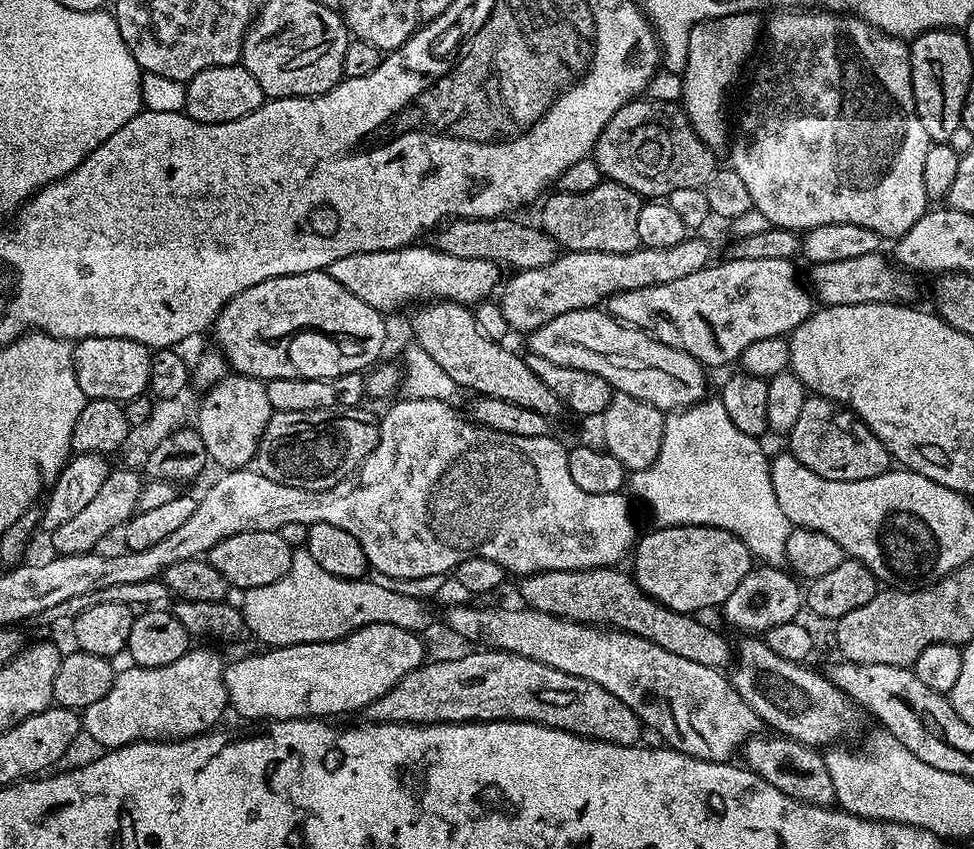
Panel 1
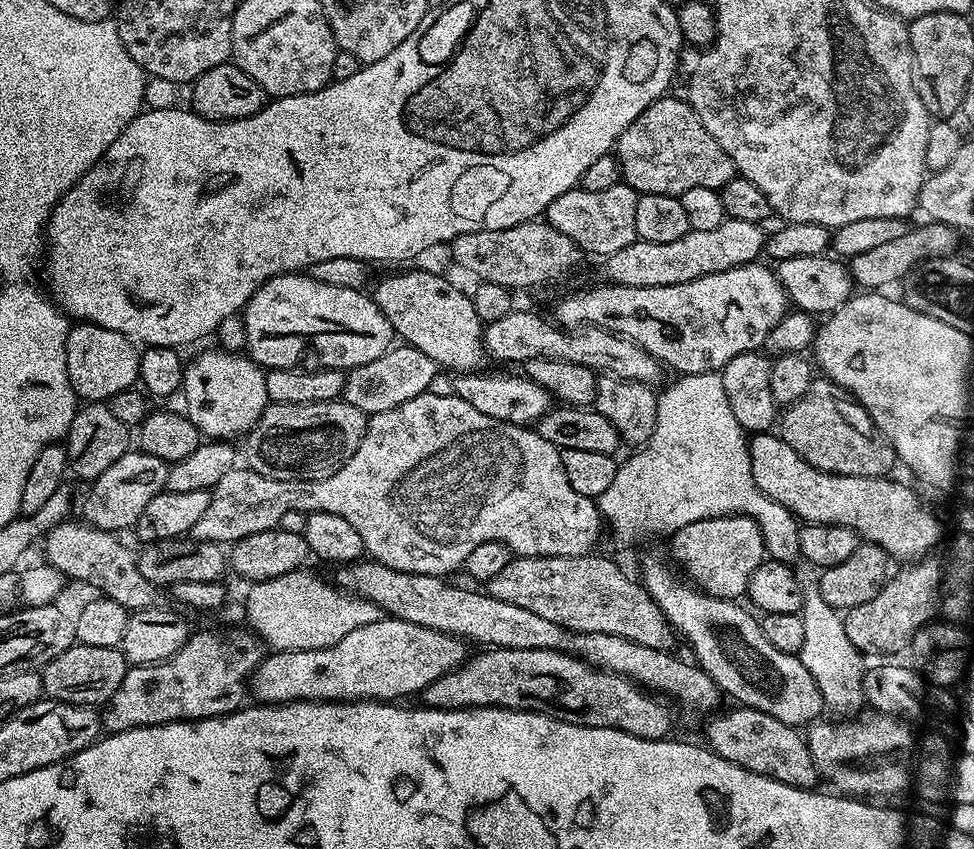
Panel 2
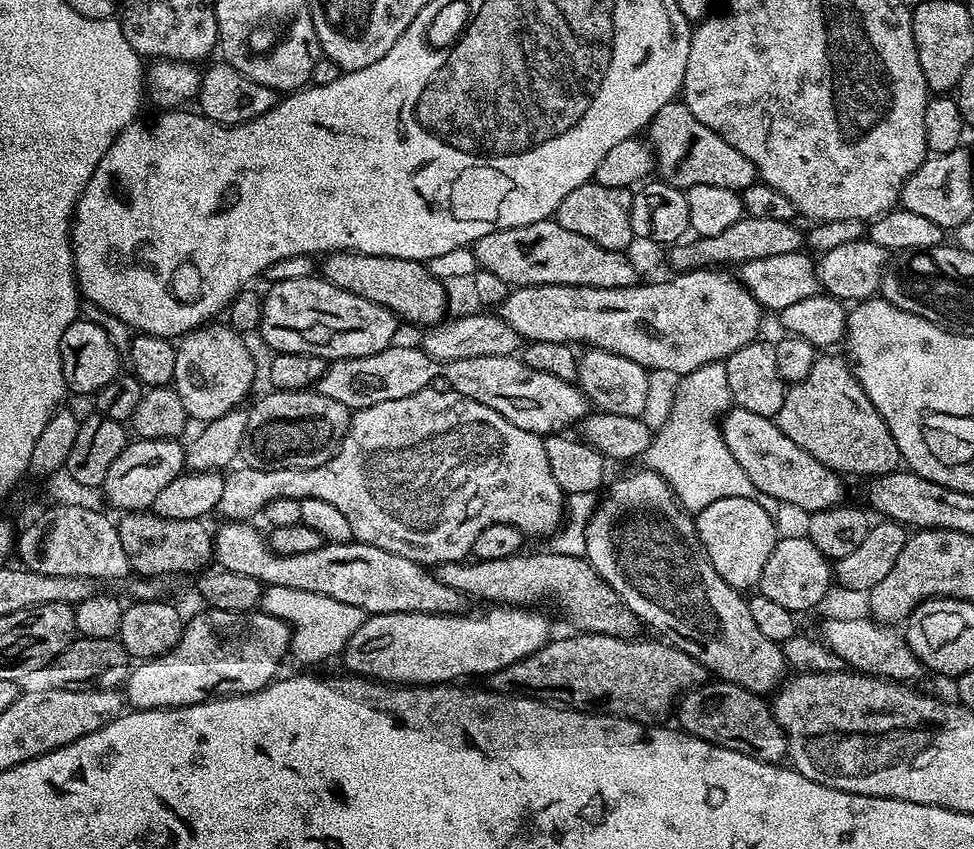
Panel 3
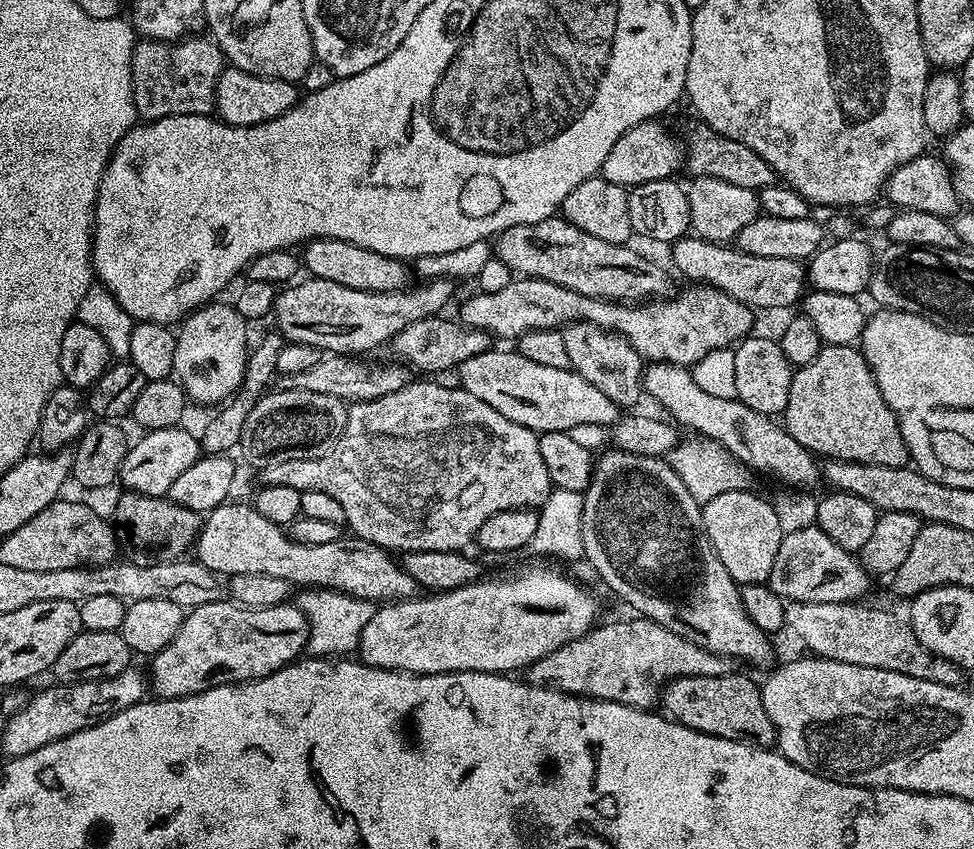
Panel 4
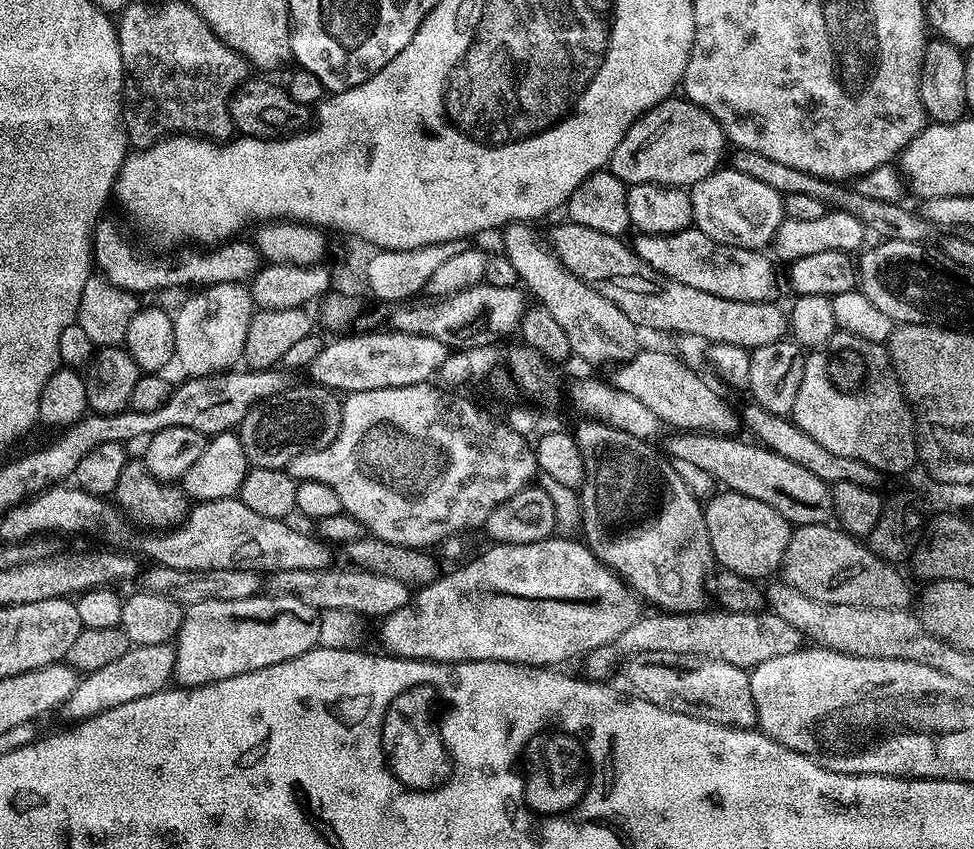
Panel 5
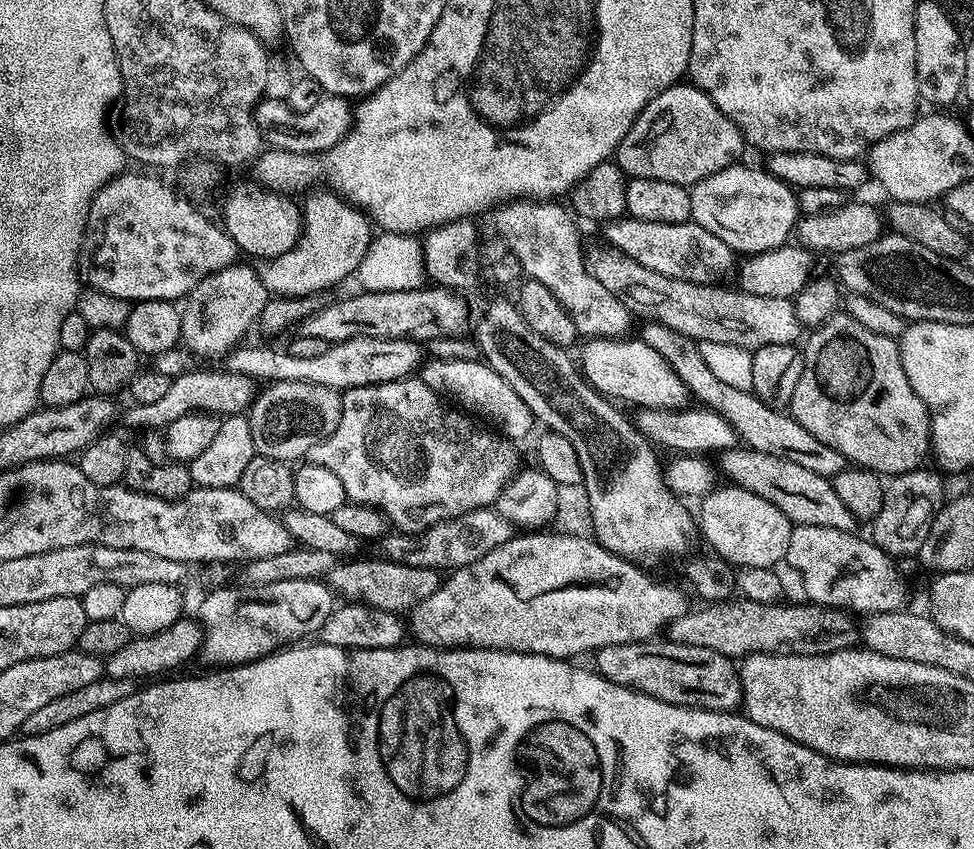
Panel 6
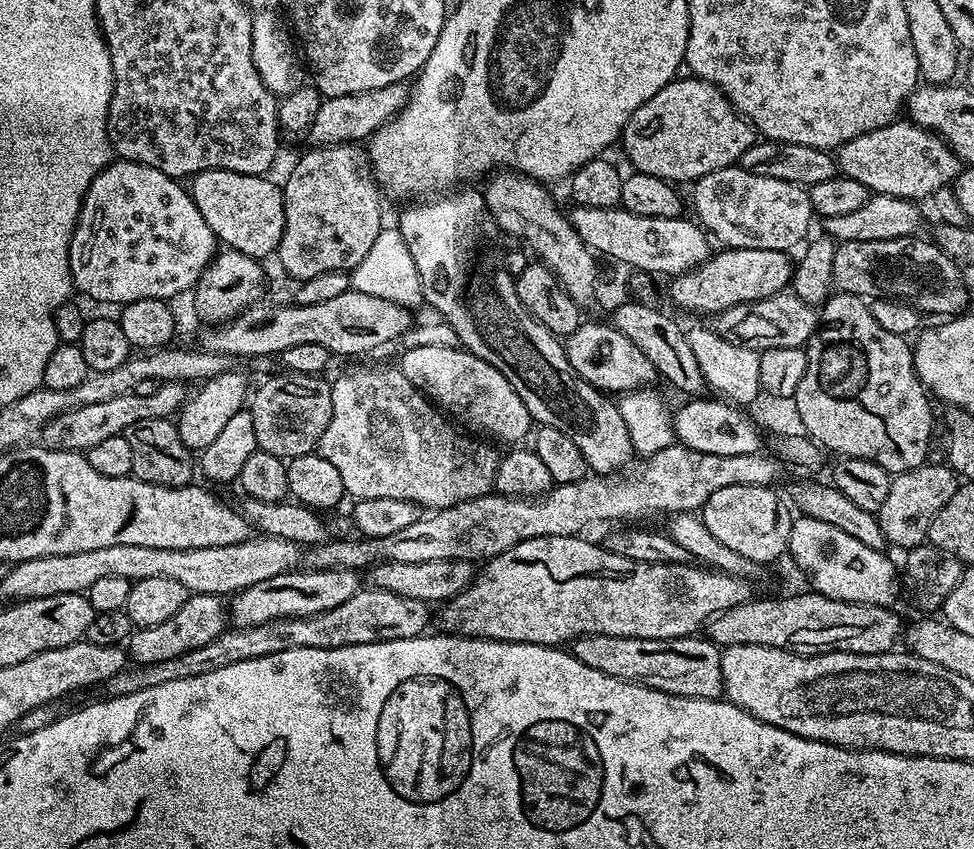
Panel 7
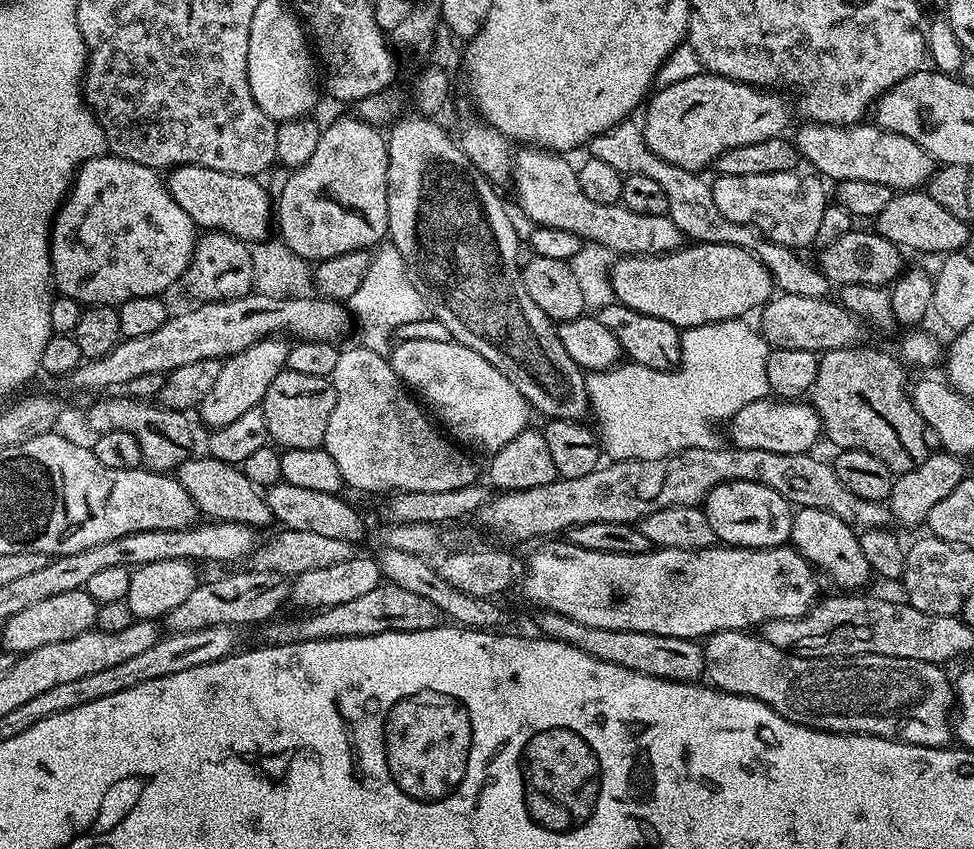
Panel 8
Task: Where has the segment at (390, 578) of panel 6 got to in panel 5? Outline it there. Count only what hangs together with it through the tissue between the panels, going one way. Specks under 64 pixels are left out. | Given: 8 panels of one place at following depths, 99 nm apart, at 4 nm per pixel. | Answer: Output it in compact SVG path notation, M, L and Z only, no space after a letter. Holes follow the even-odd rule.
M347 567L273 572L263 581L262 588L270 596L285 596L296 598L298 602L306 602L306 606L315 608L319 613L346 610L356 613L361 618L369 618L368 616L383 618L394 614L394 610L402 610L402 606L410 603L410 589L402 582L394 578L382 578L382 574L365 572L363 568Z

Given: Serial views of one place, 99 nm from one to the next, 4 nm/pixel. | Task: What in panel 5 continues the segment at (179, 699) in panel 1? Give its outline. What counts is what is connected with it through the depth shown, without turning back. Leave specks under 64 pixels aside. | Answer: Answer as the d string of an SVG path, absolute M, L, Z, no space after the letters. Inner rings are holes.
M257 594L238 598L238 602L207 600L189 604L174 641L174 680L181 688L213 684L298 658L319 643L320 613L296 598Z

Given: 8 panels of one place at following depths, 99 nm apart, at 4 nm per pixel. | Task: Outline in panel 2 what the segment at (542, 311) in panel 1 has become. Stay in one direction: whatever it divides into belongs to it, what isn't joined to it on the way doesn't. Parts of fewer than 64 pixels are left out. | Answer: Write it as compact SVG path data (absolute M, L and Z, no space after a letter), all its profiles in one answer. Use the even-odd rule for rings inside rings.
M727 218L715 230L690 230L675 242L646 242L638 238L623 250L614 250L614 254L603 257L601 277L618 286L678 286L706 274L759 261L765 251L765 239L760 225Z

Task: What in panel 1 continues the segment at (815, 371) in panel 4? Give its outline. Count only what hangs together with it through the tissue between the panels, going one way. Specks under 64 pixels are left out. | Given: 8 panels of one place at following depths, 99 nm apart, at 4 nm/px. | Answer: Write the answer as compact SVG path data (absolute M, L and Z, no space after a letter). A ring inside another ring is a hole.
M809 395L808 401L798 414L798 422L786 433L787 451L806 470L822 474L822 478L834 482L862 482L862 478L878 478L878 474L889 471L894 461L886 446L863 424L856 413L847 406L824 396Z

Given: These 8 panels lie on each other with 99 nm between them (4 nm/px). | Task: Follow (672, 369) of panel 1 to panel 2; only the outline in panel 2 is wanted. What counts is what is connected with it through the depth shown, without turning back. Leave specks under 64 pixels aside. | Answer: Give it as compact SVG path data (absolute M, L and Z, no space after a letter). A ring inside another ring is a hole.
M514 310L506 318L484 325L484 351L496 360L513 360L516 366L523 365L530 358L554 358L581 364L600 374L617 376L623 380L637 380L643 384L655 385L662 373L660 361L651 356L642 346L624 336L616 336L604 328L581 326L575 330L560 327L555 322L543 320L536 312Z

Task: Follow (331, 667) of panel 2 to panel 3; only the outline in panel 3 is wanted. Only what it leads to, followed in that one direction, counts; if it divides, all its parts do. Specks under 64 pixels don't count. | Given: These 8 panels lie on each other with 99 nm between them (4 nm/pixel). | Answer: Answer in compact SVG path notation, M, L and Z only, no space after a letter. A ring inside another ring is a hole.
M492 606L488 616L435 616L434 614L378 614L369 615L354 630L354 638L344 647L342 661L353 676L367 678L397 686L421 684L446 684L459 681L459 676L491 677L492 673L534 654L550 639L548 624L539 616L539 611Z

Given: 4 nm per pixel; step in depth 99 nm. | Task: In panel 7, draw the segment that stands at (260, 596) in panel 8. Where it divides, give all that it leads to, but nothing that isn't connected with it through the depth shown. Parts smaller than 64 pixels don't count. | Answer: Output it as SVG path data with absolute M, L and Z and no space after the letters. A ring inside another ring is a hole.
M210 594L189 595L184 603L166 622L158 622L158 626L136 628L126 641L126 652L132 656L137 665L166 662L166 658L178 658L178 654L186 654L190 650L198 650L198 646L206 646L226 628L226 604L221 597Z

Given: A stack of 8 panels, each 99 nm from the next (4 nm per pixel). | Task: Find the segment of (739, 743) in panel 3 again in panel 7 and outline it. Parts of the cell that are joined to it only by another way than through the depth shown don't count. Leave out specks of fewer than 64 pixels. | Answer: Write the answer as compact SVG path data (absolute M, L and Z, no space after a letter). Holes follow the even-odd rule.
M590 634L571 641L570 651L574 658L578 658L578 662L583 662L593 670L602 670L602 674L610 674L610 678L641 684L675 696L718 700L724 696L721 649L711 640L700 638L693 634L669 640L643 640Z

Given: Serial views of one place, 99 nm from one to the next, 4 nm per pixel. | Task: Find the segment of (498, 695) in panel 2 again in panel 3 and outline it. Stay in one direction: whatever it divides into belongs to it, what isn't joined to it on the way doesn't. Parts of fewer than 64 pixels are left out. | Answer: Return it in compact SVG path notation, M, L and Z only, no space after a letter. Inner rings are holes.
M580 632L568 636L565 640L549 639L537 652L492 673L491 691L501 694L528 696L532 700L545 700L562 708L573 708L579 712L599 712L601 716L624 716L627 720L636 720L639 724L660 726L668 715L673 715L678 701L684 693L700 687L709 679L710 673L703 664L698 663L690 654L673 648L667 642L640 640L633 638L623 640L606 634Z

